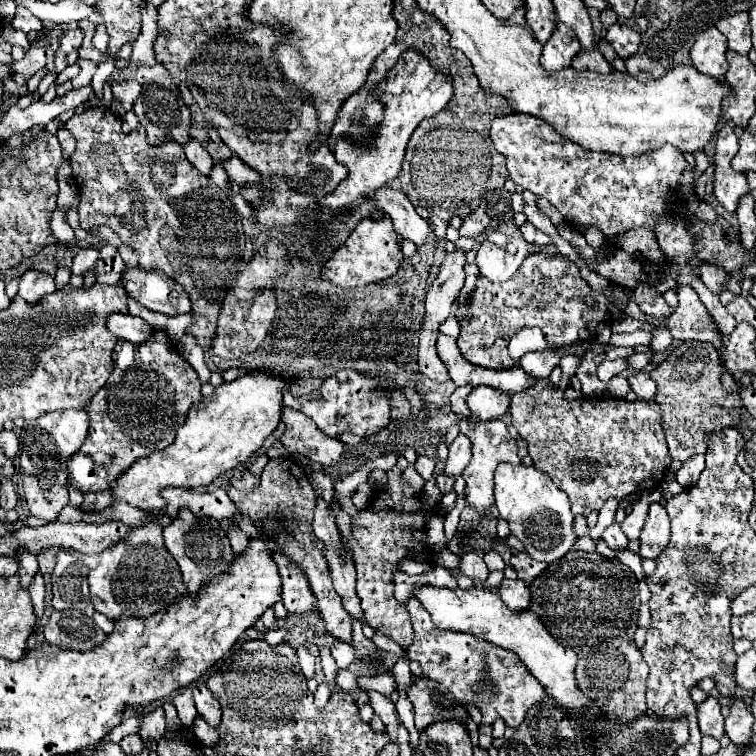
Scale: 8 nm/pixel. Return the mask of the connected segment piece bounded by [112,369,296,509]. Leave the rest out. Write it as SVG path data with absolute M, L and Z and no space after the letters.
M276 369L250 371L232 383L222 383L210 397L194 403L172 445L150 457L138 459L112 489L114 499L124 499L140 509L160 509L166 501L160 497L164 487L206 487L220 473L246 463L278 427L282 417L282 391L296 377Z

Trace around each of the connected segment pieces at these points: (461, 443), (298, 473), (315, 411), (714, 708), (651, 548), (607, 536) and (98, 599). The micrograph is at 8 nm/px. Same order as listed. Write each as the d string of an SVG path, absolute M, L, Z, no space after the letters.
M460 433L450 445L450 453L448 453L448 461L446 461L444 471L448 475L454 475L454 477L460 475L462 469L468 465L470 457L472 457L470 451L472 451L472 441L468 439L468 435Z
M290 457L270 459L268 465L264 467L260 485L256 489L238 491L238 489L230 487L228 497L252 521L260 521L262 517L276 517L286 525L284 531L274 535L274 543L278 545L278 551L282 551L286 557L290 557L306 573L310 587L318 599L318 611L326 623L326 631L330 635L334 635L338 641L352 645L352 617L342 609L342 599L334 593L330 567L326 565L326 559L322 557L322 541L318 541L312 533L312 515L314 515L312 511L314 511L318 495L312 489L306 471Z
M344 369L326 379L326 383L320 389L322 399L304 401L300 411L308 415L318 425L318 429L322 429L330 437L336 437L338 433L344 433L344 431L350 431L354 435L372 435L390 423L388 397L372 393L374 387L382 387L388 391L388 387L380 383L380 379L370 379L358 371Z
M708 697L698 705L698 725L702 735L710 735L714 739L724 737L724 717L720 713L720 703L714 697Z
M652 503L644 529L640 533L640 555L644 559L656 559L666 541L670 539L670 521L666 517L666 509L662 503Z
M612 523L604 533L602 533L602 539L606 541L606 545L610 547L610 549L626 549L628 547L628 539L626 539L626 535L622 533L622 529L620 529L620 525L618 523Z
M144 523L132 527L122 541L98 555L84 555L84 561L90 567L88 583L92 605L98 613L112 621L116 621L120 615L150 617L158 609L170 605L176 597L188 593L178 563L164 547L160 523Z

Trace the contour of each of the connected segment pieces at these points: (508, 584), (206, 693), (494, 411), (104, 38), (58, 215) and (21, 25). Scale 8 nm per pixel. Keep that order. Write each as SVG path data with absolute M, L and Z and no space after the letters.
M504 579L500 585L500 597L512 611L526 611L532 605L528 583L522 579Z
M200 681L196 691L194 691L194 703L196 703L196 709L198 713L212 725L216 727L218 725L218 717L220 717L220 705L218 701L214 699L214 695L210 693L210 689L206 687L206 681Z
M476 387L468 395L468 407L472 413L478 413L482 421L502 417L510 407L510 395L492 387Z
M98 25L96 27L96 35L94 35L94 47L104 55L108 49L108 33L106 33L106 29L104 29L104 25Z
M56 209L56 211L52 213L50 227L52 227L52 233L54 233L56 239L60 239L60 241L72 241L72 239L74 239L74 231L72 231L72 227L66 223L64 215L66 215L66 209Z
M18 7L16 17L14 17L14 21L12 21L12 27L28 33L28 31L40 31L44 25L42 25L42 21L40 21L36 15L32 15L28 9Z

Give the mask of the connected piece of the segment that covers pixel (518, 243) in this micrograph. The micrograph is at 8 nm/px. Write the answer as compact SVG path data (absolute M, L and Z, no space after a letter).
M514 239L514 243L508 243L506 247L484 241L476 253L476 265L480 267L482 277L490 279L492 283L502 283L518 271L526 255L538 251L540 245L530 245L524 239Z

